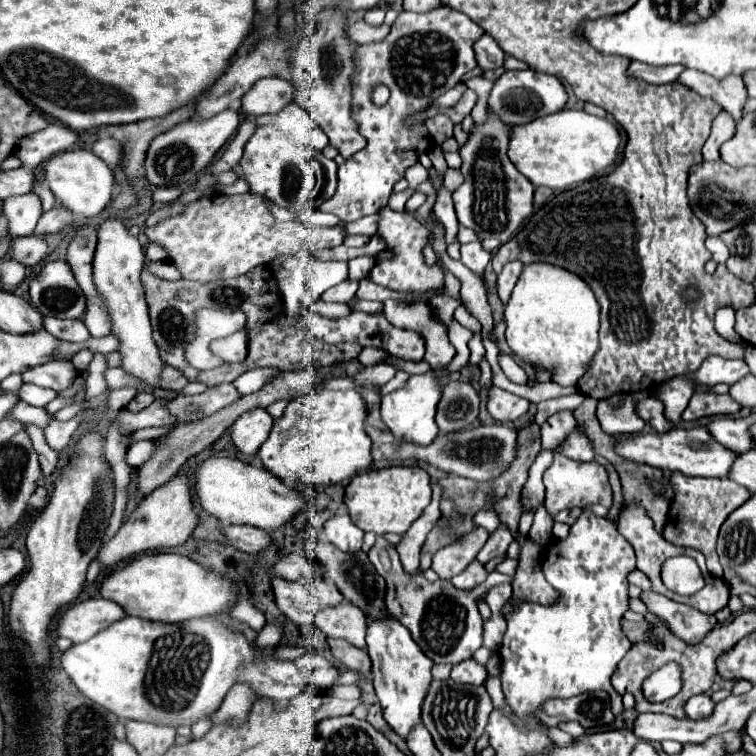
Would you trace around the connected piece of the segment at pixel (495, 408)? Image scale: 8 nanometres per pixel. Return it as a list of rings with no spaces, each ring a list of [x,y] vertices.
[[[497,386],[491,388],[491,398],[487,402],[487,410],[495,420],[503,420],[503,422],[515,420],[521,414],[525,414],[527,408],[529,408],[529,400],[519,398],[511,392],[505,392]]]

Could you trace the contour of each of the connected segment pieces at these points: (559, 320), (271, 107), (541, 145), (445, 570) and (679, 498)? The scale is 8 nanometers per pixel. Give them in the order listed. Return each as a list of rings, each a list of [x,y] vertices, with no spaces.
[[[527,264],[505,306],[507,344],[513,354],[551,374],[559,386],[575,386],[599,350],[599,302],[579,276],[551,264]]]
[[[261,78],[253,88],[241,98],[241,112],[247,116],[277,114],[293,98],[291,82],[283,78]]]
[[[559,110],[529,124],[513,126],[507,154],[533,186],[569,190],[581,182],[603,176],[615,164],[619,142],[619,130],[609,120],[591,116],[583,110]]]
[[[477,528],[475,532],[465,536],[465,544],[451,544],[443,546],[433,556],[433,570],[439,574],[441,580],[451,580],[453,576],[461,574],[485,546],[489,534],[485,528]]]
[[[681,472],[671,474],[671,486],[673,486],[675,498],[673,498],[673,504],[667,514],[663,538],[675,546],[689,546],[689,548],[703,552],[703,556],[707,558],[709,574],[719,578],[723,574],[721,564],[715,554],[715,540],[717,540],[719,528],[733,510],[737,510],[741,504],[745,504],[751,498],[751,494],[727,478],[723,478],[723,480],[719,480],[719,478],[691,478]]]

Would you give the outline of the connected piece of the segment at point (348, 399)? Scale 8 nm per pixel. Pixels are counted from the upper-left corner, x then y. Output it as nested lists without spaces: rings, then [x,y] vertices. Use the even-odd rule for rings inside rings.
[[[321,390],[289,402],[285,414],[275,420],[269,438],[259,448],[259,458],[277,478],[297,478],[307,486],[337,484],[353,478],[371,464],[371,438],[365,432],[367,402],[355,390]]]

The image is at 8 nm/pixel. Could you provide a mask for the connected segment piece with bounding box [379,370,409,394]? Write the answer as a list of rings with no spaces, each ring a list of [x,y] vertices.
[[[397,370],[397,374],[385,384],[385,386],[381,386],[379,390],[381,390],[381,394],[389,394],[389,392],[393,392],[393,390],[397,390],[397,388],[401,388],[405,382],[407,382],[407,378],[409,378],[409,374],[407,372],[403,372],[403,370]]]

